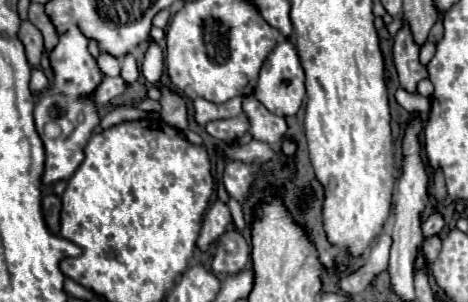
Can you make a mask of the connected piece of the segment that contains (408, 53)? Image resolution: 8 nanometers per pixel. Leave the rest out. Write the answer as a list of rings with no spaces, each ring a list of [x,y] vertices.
[[[404,26],[394,38],[394,64],[400,80],[400,88],[408,94],[416,94],[416,86],[420,80],[428,76],[426,68],[418,60],[420,48],[414,44],[410,36],[410,28]]]

